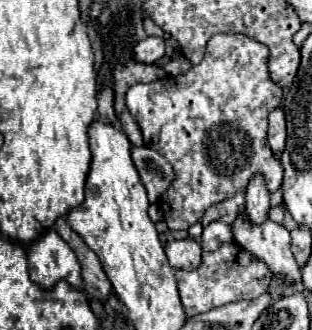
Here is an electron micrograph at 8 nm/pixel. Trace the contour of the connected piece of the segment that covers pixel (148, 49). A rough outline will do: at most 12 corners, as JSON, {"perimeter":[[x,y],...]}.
{"perimeter":[[147,36],[133,48],[135,60],[155,64],[165,54],[165,42]]}

